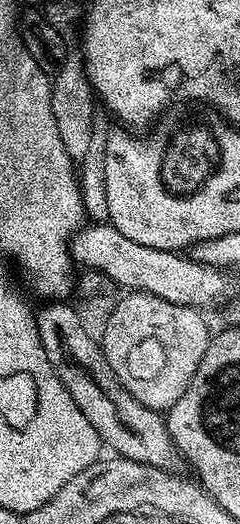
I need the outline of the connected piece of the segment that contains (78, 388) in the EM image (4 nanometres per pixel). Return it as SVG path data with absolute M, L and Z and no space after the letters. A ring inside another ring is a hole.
M53 302L35 314L35 330L50 367L71 394L73 403L105 443L113 440L113 452L156 468L176 469L179 453L169 433L166 417L158 409L143 406L115 378L98 339L87 330L78 312L63 302Z

